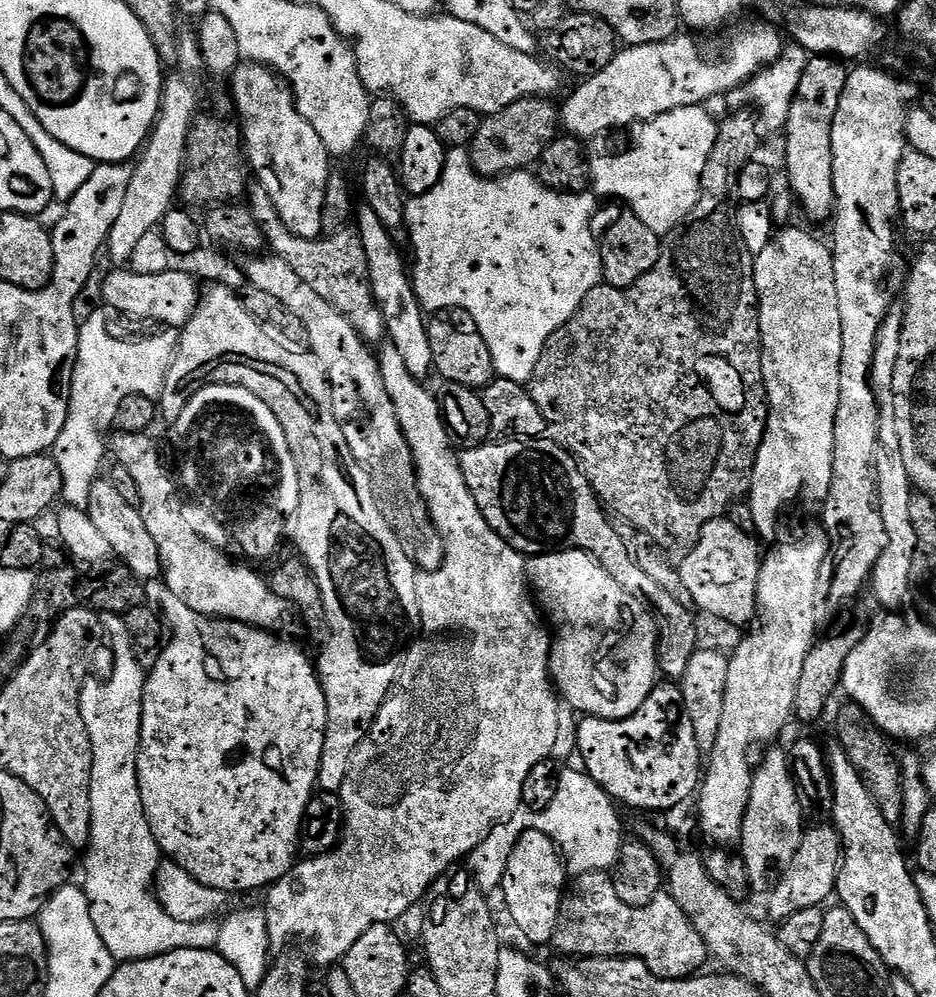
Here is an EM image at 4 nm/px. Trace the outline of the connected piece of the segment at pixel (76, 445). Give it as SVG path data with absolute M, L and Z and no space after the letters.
M102 308L89 320L79 325L78 354L76 368L71 380L70 410L66 424L58 436L52 455L62 473L63 490L61 499L74 508L87 507L90 490L93 489L102 460L108 452L104 432L112 428L115 411L123 399L133 394L157 399L164 389L166 376L180 344L181 331L167 328L161 336L152 336L144 342L120 340L110 336L107 328L109 315Z

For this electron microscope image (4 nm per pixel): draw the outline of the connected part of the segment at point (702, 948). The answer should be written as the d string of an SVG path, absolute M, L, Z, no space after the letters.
M587 872L575 877L574 883L565 891L556 933L552 935L551 947L557 948L561 957L622 956L640 960L655 976L667 980L687 980L710 960L702 934L678 906L675 896L661 894L646 906L635 908L618 898L608 872Z

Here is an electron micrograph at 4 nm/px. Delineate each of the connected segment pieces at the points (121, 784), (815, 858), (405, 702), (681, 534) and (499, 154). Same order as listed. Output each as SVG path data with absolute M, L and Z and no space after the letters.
M108 614L103 617L103 627L112 636L112 677L109 680L89 678L80 691L80 713L82 722L90 734L92 747L92 777L90 778L90 838L84 860L84 881L82 887L88 905L90 918L94 918L94 930L98 930L98 938L106 942L106 950L110 950L113 961L127 962L145 960L151 956L161 956L183 948L211 949L216 943L217 925L212 922L202 924L183 924L174 922L166 910L158 902L154 885L156 871L162 862L162 853L154 834L150 830L150 822L142 806L142 794L138 786L138 754L140 753L140 727L142 726L142 698L144 697L144 681L146 670L138 662L132 649L132 640L126 630L123 615Z
M820 822L817 828L809 827L804 833L804 837L800 840L798 846L798 854L794 858L792 867L784 871L783 876L776 881L771 889L772 897L768 900L768 916L767 919L772 922L779 922L790 918L790 914L798 914L798 910L810 910L811 908L819 908L827 905L828 899L833 899L836 890L836 879L840 873L840 861L842 859L842 841L840 835L836 832L835 827L828 822Z
M391 342L379 345L378 359L382 382L386 382L386 392L394 402L394 410L398 414L398 422L406 434L406 442L412 451L416 463L416 477L420 487L420 496L424 505L428 507L428 517L436 528L436 533L444 539L444 561L436 572L421 571L416 578L418 590L418 610L420 623L418 635L409 643L402 659L398 664L396 683L378 710L376 721L372 723L372 731L359 744L350 758L350 766L346 770L346 778L342 782L338 793L344 807L344 826L339 841L330 852L321 856L308 856L292 865L292 869L284 877L267 889L268 905L263 905L268 923L268 942L273 949L288 944L292 939L309 940L312 943L313 965L336 966L343 961L344 956L375 924L395 925L400 917L406 915L410 909L417 907L427 897L432 883L449 868L459 865L461 861L472 855L472 851L480 845L490 834L490 830L497 824L510 820L515 812L519 812L522 805L522 785L526 782L530 770L538 766L538 762L549 759L554 750L557 737L557 715L560 700L554 691L552 677L548 671L548 656L552 653L552 636L542 619L541 609L538 607L528 582L528 565L525 557L518 550L510 547L482 518L482 510L478 510L478 502L474 502L474 494L470 486L466 486L466 478L460 469L460 461L454 451L454 445L448 435L448 427L444 424L442 405L435 395L432 396L424 389L425 385L406 370L406 362L398 355L398 350Z
M741 110L733 111L730 116L723 121L719 121L716 130L716 141L714 142L714 150L710 154L709 161L706 162L706 170L702 170L702 182L700 183L700 197L694 206L694 210L684 219L683 224L671 233L663 241L660 249L660 257L654 266L654 270L650 270L646 274L642 274L642 278L638 278L638 282L634 282L634 286L629 288L615 288L606 283L601 283L594 290L590 290L590 294L586 294L584 301L578 306L578 310L573 314L567 322L563 324L554 334L550 334L550 338L546 342L546 346L542 350L542 358L538 362L538 366L534 370L531 380L528 381L526 387L531 392L534 402L538 406L538 410L542 410L542 418L548 423L547 435L555 440L561 448L565 448L580 465L580 471L590 482L590 486L596 491L597 496L613 513L614 511L620 515L619 519L625 524L633 524L639 532L650 534L650 538L654 538L654 542L659 546L660 551L672 561L673 564L679 566L682 561L690 554L690 550L694 550L694 546L700 541L700 532L711 520L719 520L727 513L728 509L733 504L743 501L747 497L750 486L752 485L752 471L754 470L754 462L758 454L758 446L764 437L764 431L768 425L768 395L764 389L764 379L762 378L762 354L760 353L760 305L756 302L756 283L754 282L754 255L747 248L746 242L740 233L738 219L738 205L741 203L740 198L740 175L748 168L748 163L752 160L752 155L760 148L760 132L762 133L761 125L758 123L758 116L755 111Z
M527 96L506 106L506 110L484 116L478 134L470 145L470 155L477 172L495 178L507 172L531 169L562 128L561 113L552 102L543 96Z

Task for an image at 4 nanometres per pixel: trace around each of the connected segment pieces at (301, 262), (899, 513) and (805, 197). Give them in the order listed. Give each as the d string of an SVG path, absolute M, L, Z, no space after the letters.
M259 182L249 183L246 189L246 207L254 214L254 220L262 230L267 247L284 260L286 266L292 267L294 274L298 274L298 278L302 278L306 286L312 287L321 298L330 302L330 306L334 306L334 310L341 312L364 341L372 346L379 345L386 332L384 319L382 310L372 297L366 250L355 227L349 226L338 234L315 240L302 238L291 232L286 222L282 222L278 206L274 206L274 198L266 194Z
M900 310L889 311L882 322L876 339L874 362L872 363L872 388L876 391L878 418L878 442L876 443L876 503L880 505L882 526L886 532L886 542L882 554L872 571L870 592L884 610L896 610L900 603L910 596L912 582L912 563L916 549L914 526L910 522L910 502L914 495L912 479L906 474L902 463L902 441L898 439L898 422L894 418L894 370L900 353L904 313Z
M812 56L809 59L806 70L802 70L802 82L798 82L798 94L794 94L794 102L790 106L790 114L786 125L786 133L788 132L788 145L784 148L784 164L788 167L788 182L787 187L795 199L798 201L799 207L804 207L804 212L812 220L824 220L833 215L836 207L836 195L834 194L834 154L832 153L832 127L834 126L834 114L838 114L838 98L842 98L842 90L846 90L846 78L848 77L849 69L845 67L839 59L831 56Z

